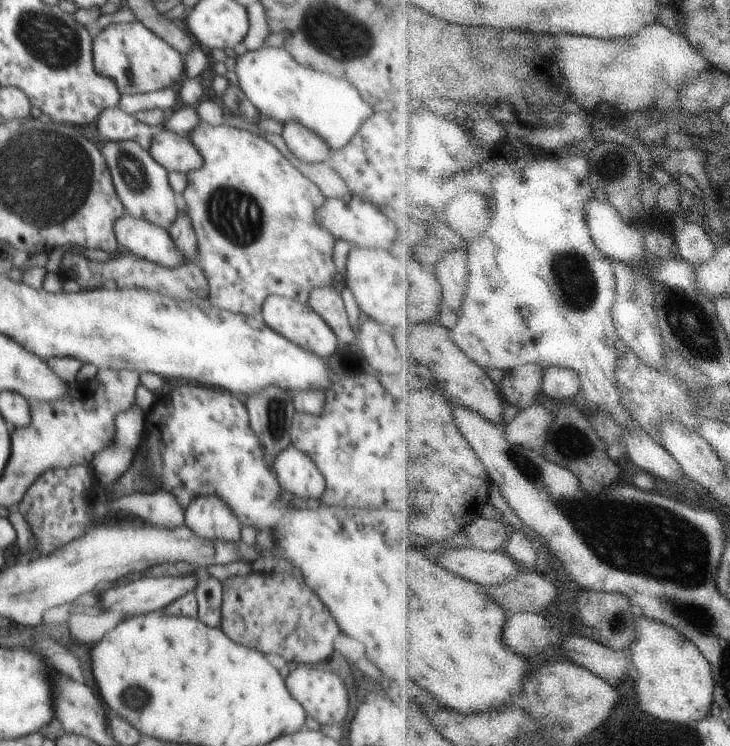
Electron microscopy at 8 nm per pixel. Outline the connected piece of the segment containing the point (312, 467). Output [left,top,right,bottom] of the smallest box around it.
[270,445,327,500]

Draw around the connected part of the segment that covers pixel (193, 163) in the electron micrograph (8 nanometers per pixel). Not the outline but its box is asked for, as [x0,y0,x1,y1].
[148,128,204,172]

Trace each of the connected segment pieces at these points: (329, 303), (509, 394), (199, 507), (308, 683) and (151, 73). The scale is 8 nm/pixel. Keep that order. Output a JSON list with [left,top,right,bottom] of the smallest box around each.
[[306,288,356,344],[498,363,544,413],[186,494,240,541],[285,664,350,726],[92,21,185,94]]

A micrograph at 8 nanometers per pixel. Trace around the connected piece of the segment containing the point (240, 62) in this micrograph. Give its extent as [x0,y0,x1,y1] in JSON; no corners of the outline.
[234,44,374,150]

